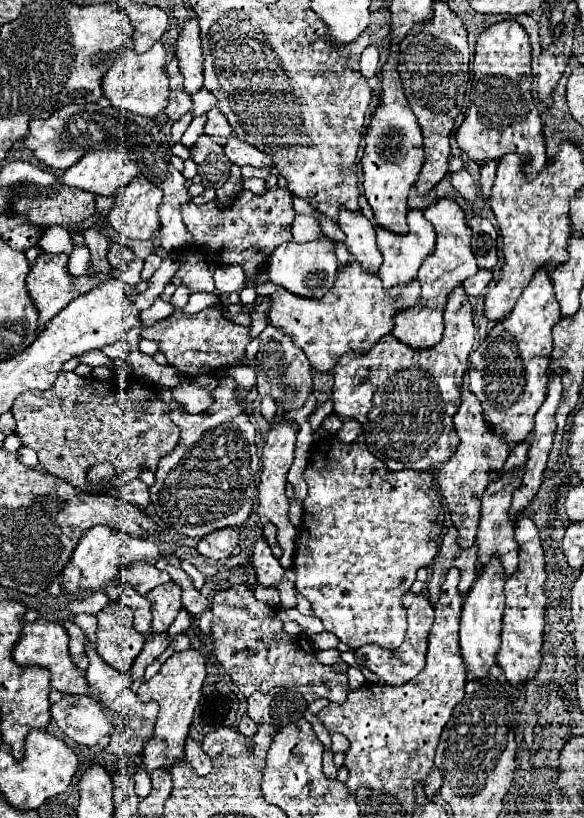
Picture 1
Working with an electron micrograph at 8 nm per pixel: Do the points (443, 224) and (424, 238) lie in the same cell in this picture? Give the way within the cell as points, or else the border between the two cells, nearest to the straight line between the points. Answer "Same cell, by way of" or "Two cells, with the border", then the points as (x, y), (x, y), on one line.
Two cells, with the border (417, 279), (420, 266), (425, 263), (426, 258), (434, 254), (437, 238), (434, 226), (424, 218), (424, 213)

